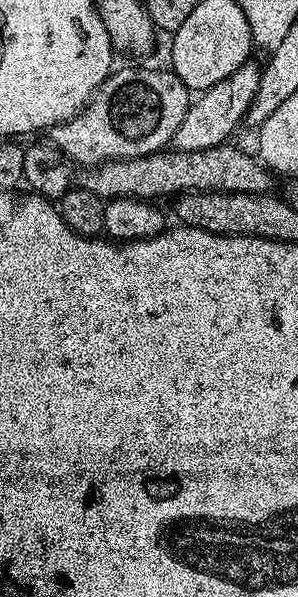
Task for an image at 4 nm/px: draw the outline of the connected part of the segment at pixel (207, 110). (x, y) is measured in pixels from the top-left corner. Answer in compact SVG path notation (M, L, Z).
M250 61L243 64L231 77L219 81L219 85L211 85L211 89L200 92L190 102L187 117L183 117L179 129L175 129L172 146L178 151L206 151L212 147L220 147L225 139L238 126L244 124L245 114L251 109L251 101L255 101L255 93L259 89L261 67Z

